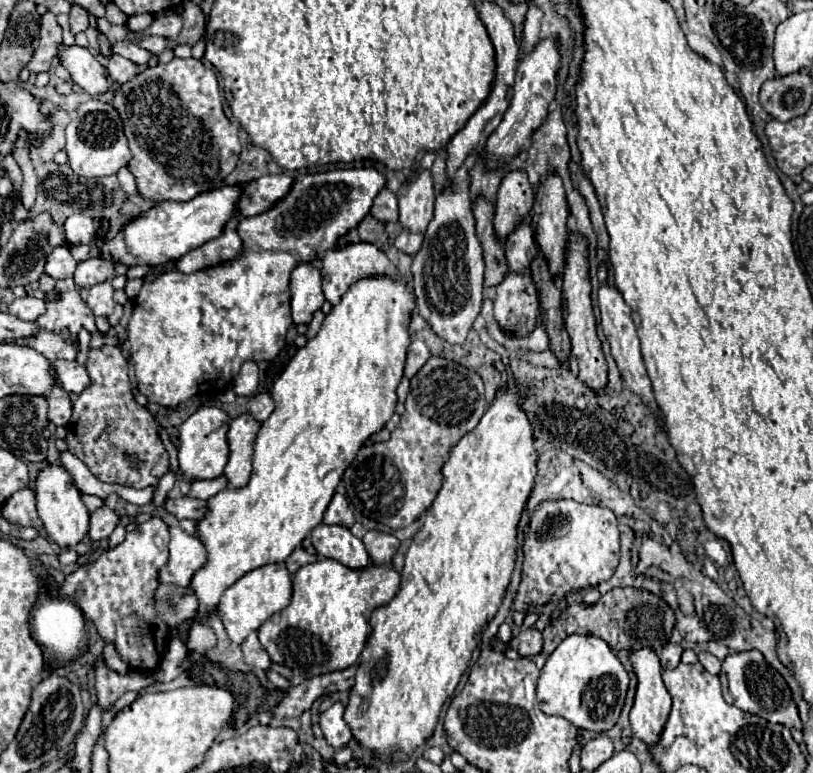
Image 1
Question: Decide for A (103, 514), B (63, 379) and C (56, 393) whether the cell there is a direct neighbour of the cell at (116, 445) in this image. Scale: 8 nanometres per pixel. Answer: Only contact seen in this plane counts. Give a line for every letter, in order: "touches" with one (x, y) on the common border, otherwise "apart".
A: apart
B: touches (89, 380)
C: touches (70, 416)

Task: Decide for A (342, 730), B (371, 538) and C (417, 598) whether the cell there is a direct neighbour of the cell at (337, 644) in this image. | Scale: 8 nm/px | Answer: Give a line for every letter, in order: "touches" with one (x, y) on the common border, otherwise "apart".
A: apart
B: touches (381, 564)
C: touches (372, 612)

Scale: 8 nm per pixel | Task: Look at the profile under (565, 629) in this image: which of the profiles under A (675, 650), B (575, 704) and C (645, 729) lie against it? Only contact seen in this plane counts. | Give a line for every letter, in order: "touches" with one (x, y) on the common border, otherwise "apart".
A: touches (662, 647)
B: touches (586, 633)
C: touches (648, 647)

